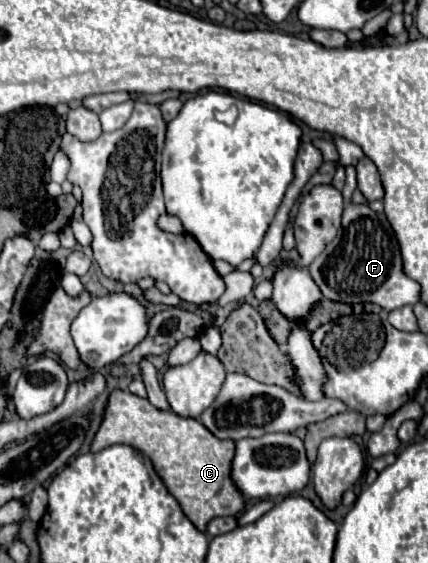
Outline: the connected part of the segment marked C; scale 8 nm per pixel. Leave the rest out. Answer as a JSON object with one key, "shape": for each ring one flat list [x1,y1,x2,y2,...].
{"shape":[[115,390,109,398,103,424,95,434,91,450,103,450,113,444,129,444,151,458,167,490,177,498,185,516,201,530,217,516,237,516,247,500,231,478,235,442,213,436,197,418,181,418,175,412,157,410,149,400,125,390]]}

